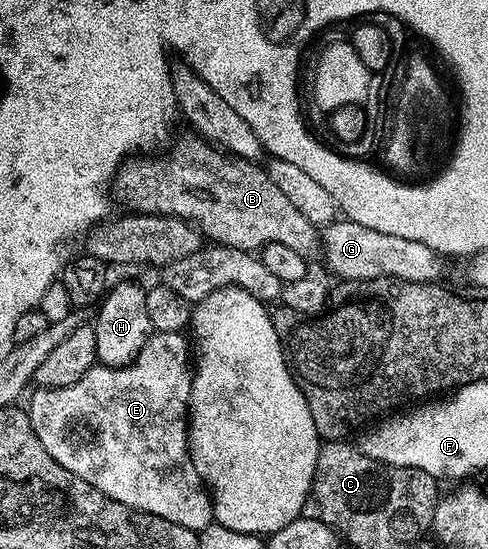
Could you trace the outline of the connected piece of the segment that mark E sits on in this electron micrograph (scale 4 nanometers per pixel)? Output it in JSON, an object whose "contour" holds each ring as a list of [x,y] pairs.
{"contour":[[[153,332],[148,342],[142,347],[142,351],[128,365],[120,365],[117,369],[112,369],[108,365],[95,364],[90,371],[86,371],[86,375],[82,375],[82,379],[78,379],[78,383],[70,383],[66,387],[47,387],[37,388],[37,393],[29,399],[26,404],[26,412],[30,423],[34,427],[34,435],[38,435],[38,439],[42,443],[42,447],[46,447],[46,451],[50,451],[50,455],[58,463],[62,463],[62,467],[66,467],[66,471],[73,477],[81,477],[86,479],[86,483],[90,483],[98,491],[102,491],[110,499],[114,499],[118,503],[122,503],[131,509],[137,509],[143,513],[150,515],[158,515],[158,519],[166,519],[170,523],[178,523],[178,527],[186,527],[187,529],[195,529],[197,531],[213,524],[212,515],[212,498],[207,489],[204,487],[203,479],[198,475],[198,471],[194,467],[192,457],[188,454],[188,431],[186,428],[186,418],[188,416],[188,400],[190,399],[190,391],[192,390],[193,370],[190,368],[190,353],[184,350],[183,332],[179,333],[158,333]]]}

